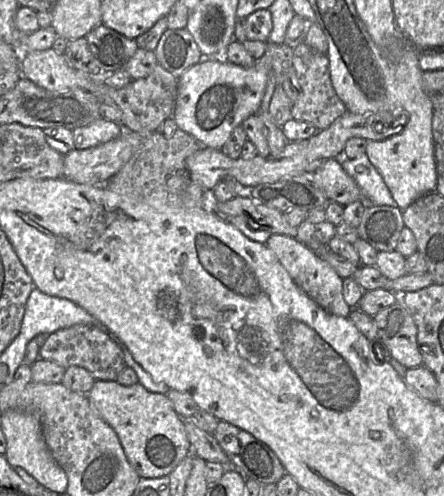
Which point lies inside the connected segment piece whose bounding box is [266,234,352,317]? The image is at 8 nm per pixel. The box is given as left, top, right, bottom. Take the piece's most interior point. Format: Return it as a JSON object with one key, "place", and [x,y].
{"place":[313,275]}

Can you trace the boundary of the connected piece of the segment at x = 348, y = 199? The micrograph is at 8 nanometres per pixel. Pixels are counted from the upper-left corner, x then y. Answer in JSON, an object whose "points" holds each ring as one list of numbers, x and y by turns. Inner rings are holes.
{"points":[[323,160,315,174,319,177,329,202,345,206,363,200,360,188,353,178,344,171,339,160]]}

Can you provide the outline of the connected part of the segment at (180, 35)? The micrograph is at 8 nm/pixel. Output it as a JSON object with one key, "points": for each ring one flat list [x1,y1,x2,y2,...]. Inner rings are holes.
{"points":[[186,28,166,29,154,52,158,63,177,79,204,58]]}

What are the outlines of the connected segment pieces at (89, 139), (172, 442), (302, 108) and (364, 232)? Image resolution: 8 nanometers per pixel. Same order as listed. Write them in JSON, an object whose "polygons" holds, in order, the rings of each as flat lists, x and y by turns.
{"polygons":[[[98,118,87,126,72,130,74,148,78,150,96,147,116,139,123,132,120,124]],[[96,380,87,396,97,416,110,425,117,434,128,462,140,478,167,476,191,453,191,445,185,430,184,419,176,413,166,394,150,392,139,382,124,386,115,380]],[[304,39,294,46,293,67,300,83,301,91,296,101,292,104,292,118,297,121,311,123,317,130,328,128,338,117,345,113,346,107,332,85,327,53,320,53,311,48]],[[368,206,357,226,358,237,379,251,395,251,404,228,402,210,391,206]]]}

